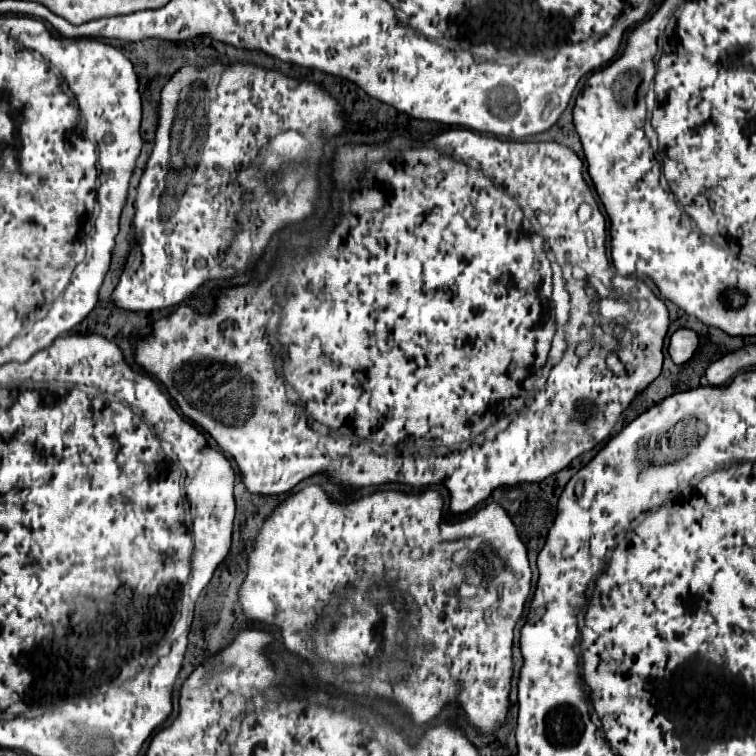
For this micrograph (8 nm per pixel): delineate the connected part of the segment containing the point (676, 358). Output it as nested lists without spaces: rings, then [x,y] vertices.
[[[678,329],[670,337],[668,351],[670,351],[672,361],[676,365],[682,365],[682,363],[686,363],[694,355],[696,347],[698,347],[698,335],[696,335],[696,331],[692,331],[692,329]]]

